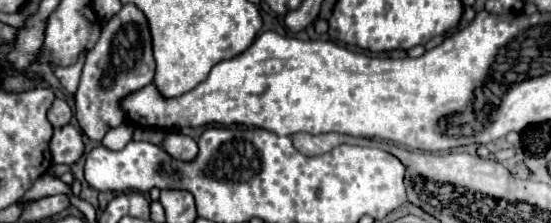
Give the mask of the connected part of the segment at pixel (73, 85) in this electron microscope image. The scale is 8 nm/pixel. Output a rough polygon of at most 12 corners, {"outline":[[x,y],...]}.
{"outline":[[83,58],[67,68],[55,66],[54,75],[69,94],[77,92]]}

